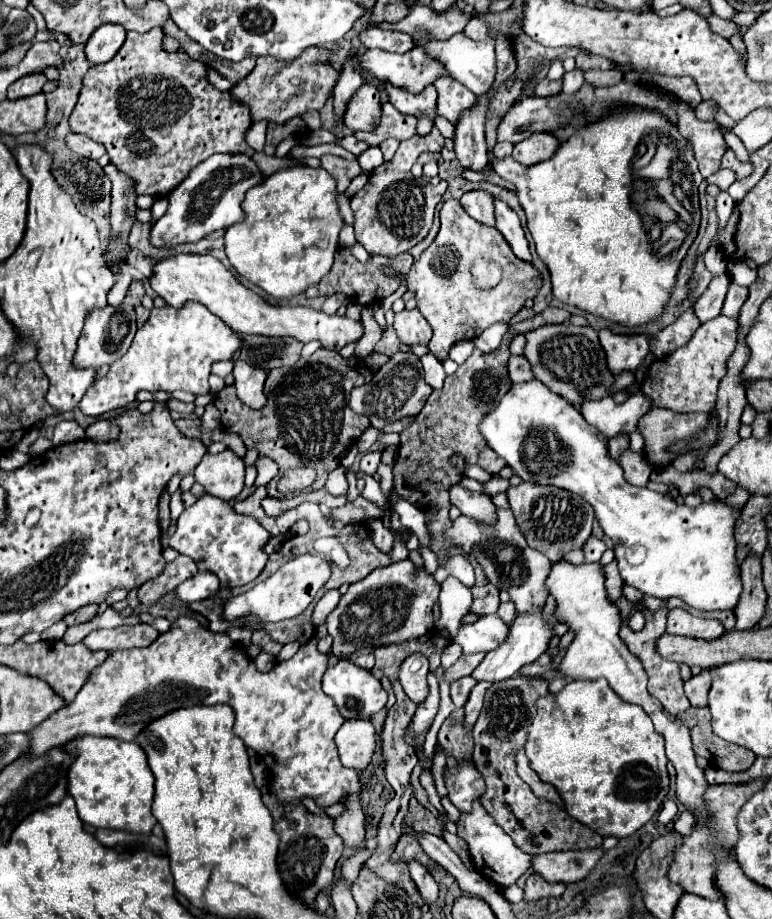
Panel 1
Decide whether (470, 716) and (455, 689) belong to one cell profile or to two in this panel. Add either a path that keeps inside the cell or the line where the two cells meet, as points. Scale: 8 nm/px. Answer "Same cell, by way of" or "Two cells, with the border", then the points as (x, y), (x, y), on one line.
Two cells, with the border (463, 708), (464, 704), (466, 704), (466, 702), (468, 701), (472, 688), (474, 688), (477, 682)

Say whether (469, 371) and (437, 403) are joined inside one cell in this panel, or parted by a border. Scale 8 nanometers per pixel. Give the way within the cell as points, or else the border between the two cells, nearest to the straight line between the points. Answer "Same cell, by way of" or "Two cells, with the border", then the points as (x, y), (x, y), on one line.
Same cell, by way of (456, 387)

